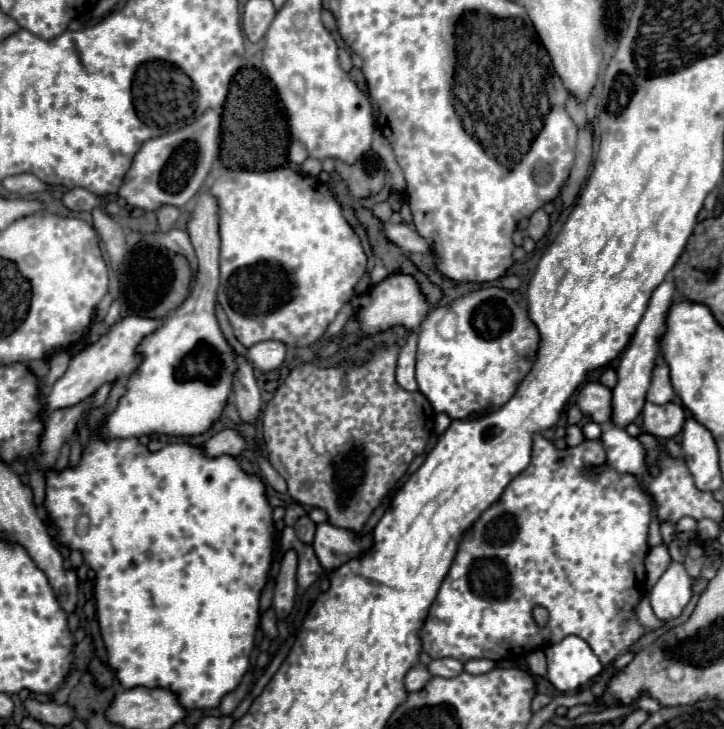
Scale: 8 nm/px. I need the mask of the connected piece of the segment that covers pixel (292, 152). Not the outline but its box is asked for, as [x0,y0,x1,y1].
[289,141,307,165]

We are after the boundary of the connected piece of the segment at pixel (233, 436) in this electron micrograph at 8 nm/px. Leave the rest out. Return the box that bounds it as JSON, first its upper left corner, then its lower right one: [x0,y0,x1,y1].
[205,429,245,457]

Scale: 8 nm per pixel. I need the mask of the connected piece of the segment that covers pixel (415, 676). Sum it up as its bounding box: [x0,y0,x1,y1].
[405,665,431,691]

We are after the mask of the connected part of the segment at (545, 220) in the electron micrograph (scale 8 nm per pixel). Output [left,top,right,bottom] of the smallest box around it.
[527,209,549,241]

